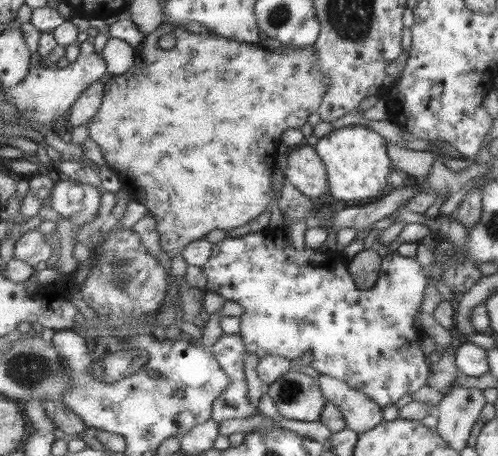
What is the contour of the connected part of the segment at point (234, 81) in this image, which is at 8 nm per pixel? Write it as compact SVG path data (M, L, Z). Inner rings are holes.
M163 23L153 33L147 36L142 48L135 49L134 64L129 71L123 75L113 76L105 84L105 99L95 118L87 125L89 137L94 140L102 151L108 167L119 177L122 188L139 203L149 208L150 215L155 217L158 224L161 247L170 257L171 261L178 255L182 255L187 246L193 241L203 239L217 229L231 231L237 227L247 225L265 209L272 205L273 201L273 171L276 167L275 160L278 156L277 147L281 145L281 137L291 129L301 129L307 125L309 117L318 113L323 106L325 94L329 91L329 77L320 72L319 54L315 46L285 46L277 51L267 51L261 44L249 45L231 41L225 37L215 35L215 31L208 31L203 34L189 33L185 27L175 23ZM165 33L177 35L177 47L173 49L161 49L159 39Z

